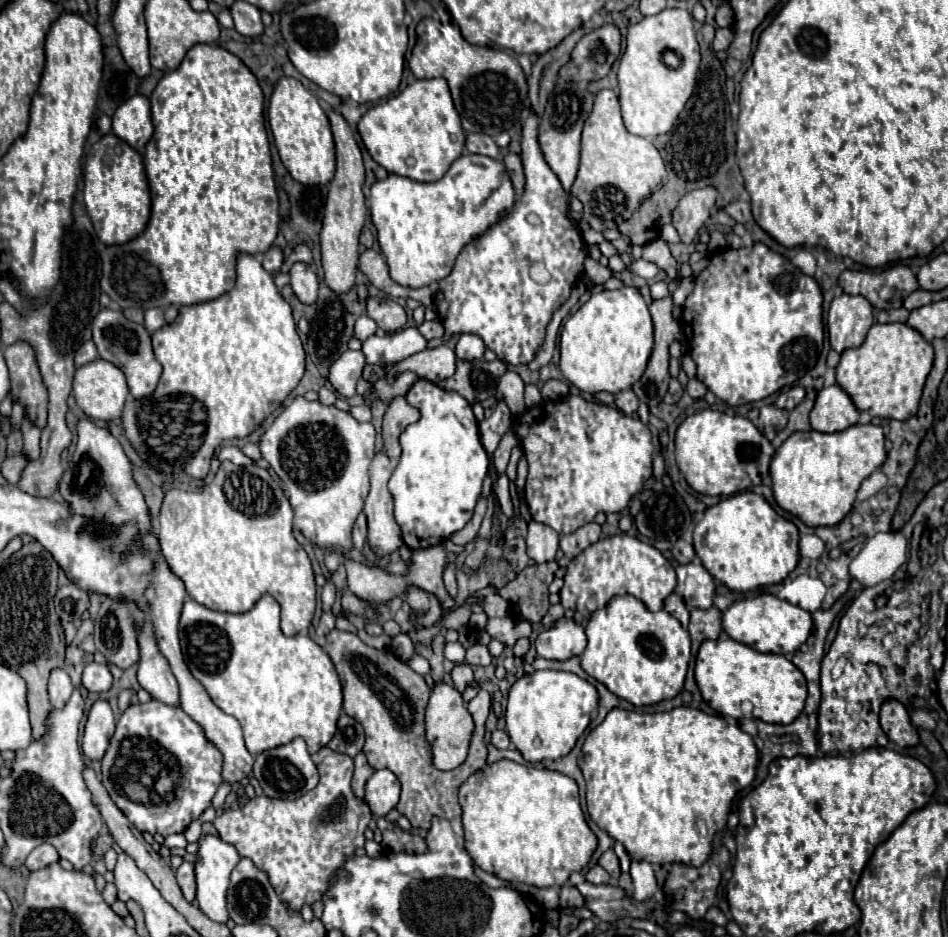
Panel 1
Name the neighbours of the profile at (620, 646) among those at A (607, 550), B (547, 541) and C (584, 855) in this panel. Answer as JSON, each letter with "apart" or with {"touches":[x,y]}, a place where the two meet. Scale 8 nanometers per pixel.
{"A":{"touches":[633,597]},"B":"apart","C":"apart"}

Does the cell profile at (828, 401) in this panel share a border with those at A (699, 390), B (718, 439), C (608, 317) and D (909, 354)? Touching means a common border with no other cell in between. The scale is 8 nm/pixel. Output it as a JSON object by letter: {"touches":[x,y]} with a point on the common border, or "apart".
{"A":"apart","B":"apart","C":"apart","D":{"touches":[849,396]}}

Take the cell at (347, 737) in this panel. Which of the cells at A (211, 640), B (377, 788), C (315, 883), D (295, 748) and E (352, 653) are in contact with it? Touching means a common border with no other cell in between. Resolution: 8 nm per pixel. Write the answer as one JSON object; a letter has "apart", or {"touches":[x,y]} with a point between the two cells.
{"A":{"touches":[335,730]},"B":"apart","C":{"touches":[340,752]},"D":"apart","E":{"touches":[361,727]}}

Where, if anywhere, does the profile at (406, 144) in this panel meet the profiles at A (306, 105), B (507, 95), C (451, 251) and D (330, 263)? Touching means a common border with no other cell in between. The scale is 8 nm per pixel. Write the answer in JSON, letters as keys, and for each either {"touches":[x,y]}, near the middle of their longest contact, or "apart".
{"A":"apart","B":{"touches":[451,97]},"C":{"touches":[424,181]},"D":{"touches":[358,140]}}

